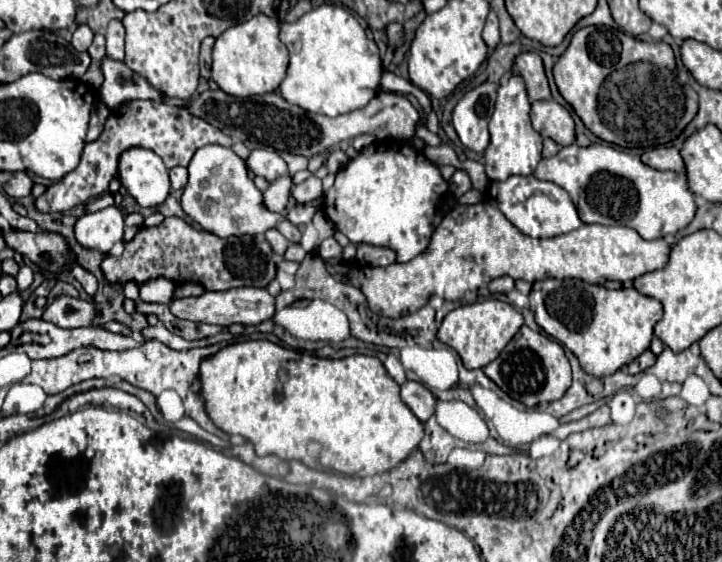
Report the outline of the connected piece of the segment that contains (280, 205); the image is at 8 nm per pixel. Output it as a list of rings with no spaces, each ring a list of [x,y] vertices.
[[[282,175],[280,179],[276,179],[266,191],[264,191],[264,203],[270,211],[282,213],[288,205],[290,199],[290,189],[292,189],[292,177],[290,175]]]

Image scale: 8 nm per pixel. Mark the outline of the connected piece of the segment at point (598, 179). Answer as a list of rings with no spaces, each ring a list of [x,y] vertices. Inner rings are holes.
[[[572,143],[560,149],[554,157],[542,159],[534,177],[566,189],[582,223],[626,225],[636,229],[642,239],[674,235],[684,229],[696,213],[694,195],[688,191],[684,173],[652,169],[644,165],[638,155],[602,143],[590,143],[588,147]]]

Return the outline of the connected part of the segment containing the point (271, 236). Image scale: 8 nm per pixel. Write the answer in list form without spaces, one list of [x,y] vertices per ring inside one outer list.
[[[270,229],[268,233],[266,233],[266,241],[272,245],[272,251],[276,253],[276,255],[284,255],[284,251],[286,251],[286,247],[288,247],[288,239],[284,239],[284,235],[280,235],[276,229]]]

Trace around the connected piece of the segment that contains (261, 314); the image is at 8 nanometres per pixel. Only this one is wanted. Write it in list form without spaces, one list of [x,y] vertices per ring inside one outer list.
[[[236,287],[226,291],[204,291],[200,297],[182,297],[170,299],[170,311],[178,319],[190,319],[196,323],[212,323],[220,327],[228,327],[232,323],[242,325],[260,325],[262,321],[274,315],[274,297],[266,287]]]

